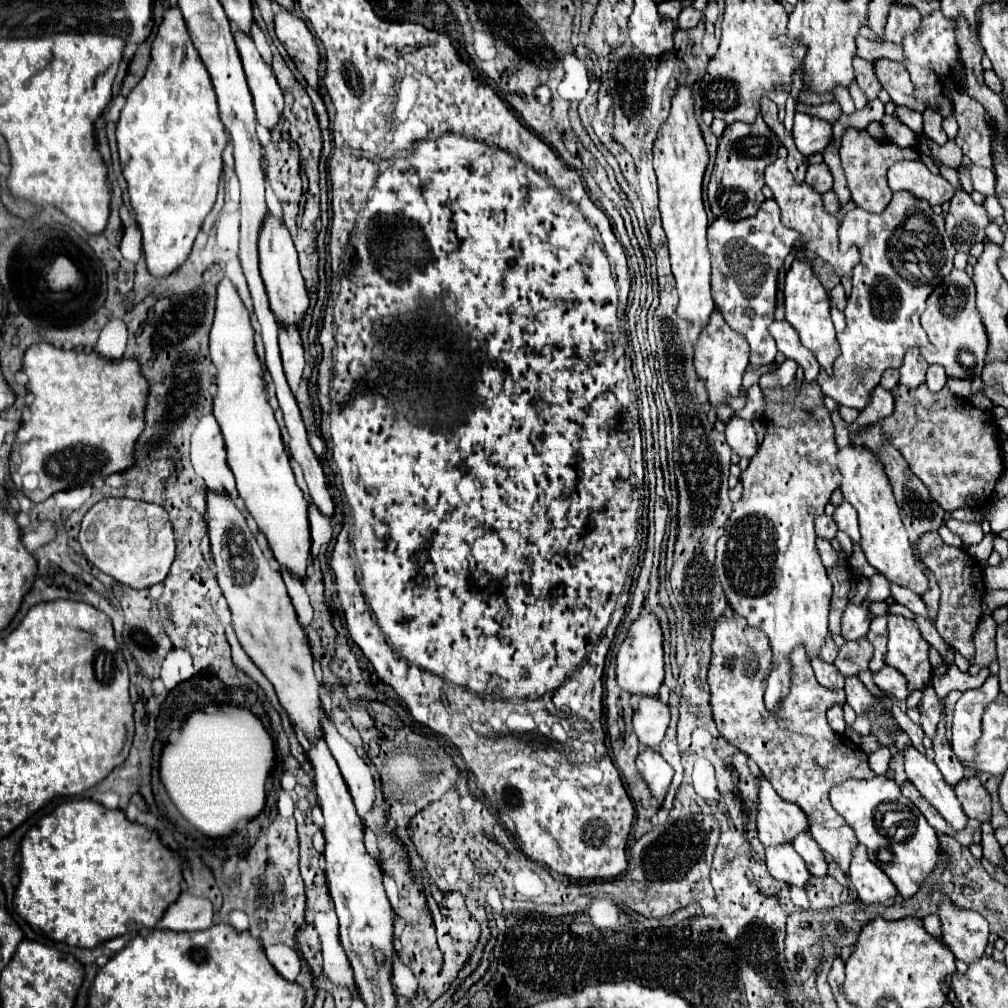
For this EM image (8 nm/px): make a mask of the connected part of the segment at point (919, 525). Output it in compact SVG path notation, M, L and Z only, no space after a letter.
M871 426L871 428L865 428L865 432L859 432L859 436L855 438L855 444L859 446L865 446L869 450L873 450L879 460L883 462L885 466L885 474L889 476L889 482L893 486L893 492L895 492L895 498L897 498L897 504L901 508L901 516L903 516L903 524L909 532L909 540L911 540L911 546L917 546L919 538L927 532L937 532L941 522L943 522L943 508L929 496L929 490L923 486L923 482L911 474L907 462L903 460L903 456L899 454L899 450L895 450L881 434L879 426Z

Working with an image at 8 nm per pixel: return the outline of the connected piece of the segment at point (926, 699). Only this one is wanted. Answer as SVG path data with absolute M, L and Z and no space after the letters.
M929 680L929 686L921 690L923 692L923 698L919 702L919 712L921 712L921 728L923 732L933 738L935 736L935 726L939 722L939 716L941 716L941 700L937 698L935 690L933 690L933 682Z

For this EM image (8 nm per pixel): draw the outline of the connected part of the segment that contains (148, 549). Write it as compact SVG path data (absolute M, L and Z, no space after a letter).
M105 498L91 506L81 522L79 544L101 572L131 588L149 588L167 578L175 560L175 534L169 514L155 502Z

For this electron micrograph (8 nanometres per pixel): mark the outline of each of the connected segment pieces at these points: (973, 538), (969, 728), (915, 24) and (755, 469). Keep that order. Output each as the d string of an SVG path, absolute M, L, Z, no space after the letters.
M953 518L945 520L943 522L951 532L955 532L965 544L979 544L983 540L983 532L981 532L981 526L977 524L965 524L965 522L957 522Z
M991 674L981 688L967 690L955 704L953 752L965 768L975 768L975 744L981 738L981 714L1000 692L999 678Z
M891 4L889 18L885 24L885 34L876 39L876 36L871 33L868 39L872 42L901 44L905 34L913 34L915 30L919 30L919 26L921 26L921 14L913 6Z
M793 380L789 386L767 388L763 390L763 400L767 434L759 446L759 454L751 458L749 468L741 474L743 496L733 504L725 534L717 542L715 566L731 608L737 614L743 614L751 626L759 626L771 640L773 670L767 678L765 706L773 710L779 706L791 684L791 664L787 660L791 650L803 644L809 658L813 658L819 654L819 648L828 634L829 602L833 588L815 548L817 536L813 526L815 516L825 512L833 490L839 488L841 476L835 466L837 444L833 422L829 418L829 410L823 404L823 392L817 382L803 380L803 384L797 386L797 380Z

